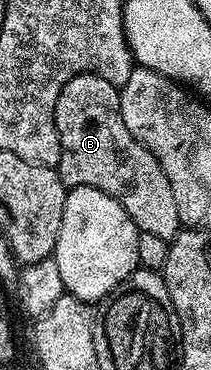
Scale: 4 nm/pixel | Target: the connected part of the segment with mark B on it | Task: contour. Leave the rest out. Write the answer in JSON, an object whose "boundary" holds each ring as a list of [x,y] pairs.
{"boundary":[[[82,72],[57,94],[55,125],[61,142],[59,177],[67,189],[77,186],[93,186],[109,194],[129,214],[140,232],[155,234],[172,241],[181,231],[177,201],[173,198],[173,186],[165,178],[165,170],[153,158],[153,154],[125,126],[125,118],[119,113],[119,88],[113,82],[105,82],[92,72]]]}

